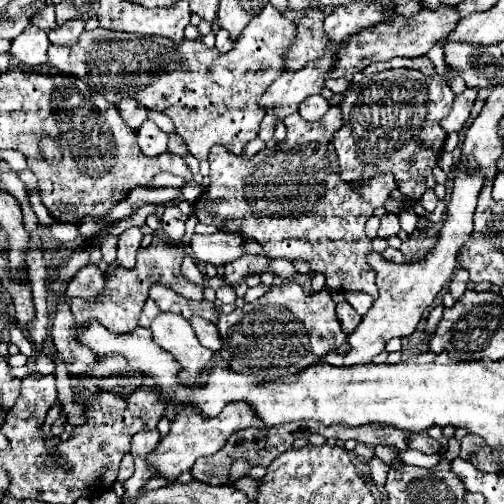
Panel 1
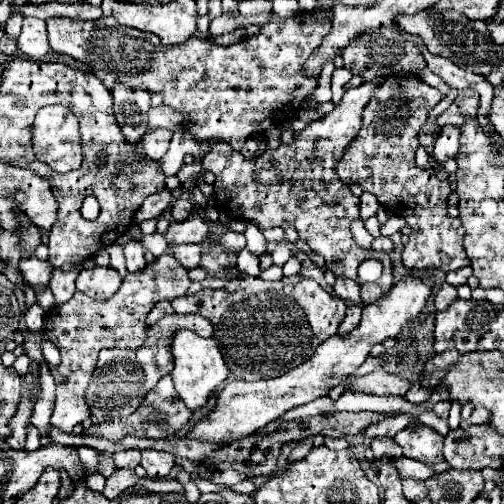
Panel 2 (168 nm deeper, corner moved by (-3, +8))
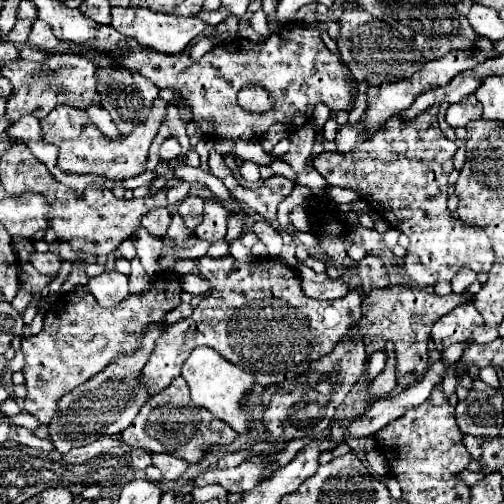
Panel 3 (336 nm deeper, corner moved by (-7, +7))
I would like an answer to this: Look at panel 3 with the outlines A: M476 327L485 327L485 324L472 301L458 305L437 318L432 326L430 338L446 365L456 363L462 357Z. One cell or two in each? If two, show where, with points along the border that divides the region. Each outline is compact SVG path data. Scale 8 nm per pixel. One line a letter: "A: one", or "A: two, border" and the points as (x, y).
A: two, border (467, 342), (455, 342), (440, 352)

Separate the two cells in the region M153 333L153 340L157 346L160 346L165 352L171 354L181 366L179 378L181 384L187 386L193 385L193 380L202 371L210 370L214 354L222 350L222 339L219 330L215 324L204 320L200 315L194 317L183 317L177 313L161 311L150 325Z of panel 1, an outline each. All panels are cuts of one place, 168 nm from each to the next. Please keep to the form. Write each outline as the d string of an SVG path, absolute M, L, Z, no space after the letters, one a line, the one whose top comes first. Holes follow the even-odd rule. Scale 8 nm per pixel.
M161 311L153 319L150 329L155 344L179 362L181 384L192 386L195 376L202 371L210 370L214 353L199 343L187 317Z
M200 315L190 317L189 323L193 326L193 330L199 339L199 343L205 348L209 348L214 354L222 350L222 339L219 330L215 324L204 320Z

